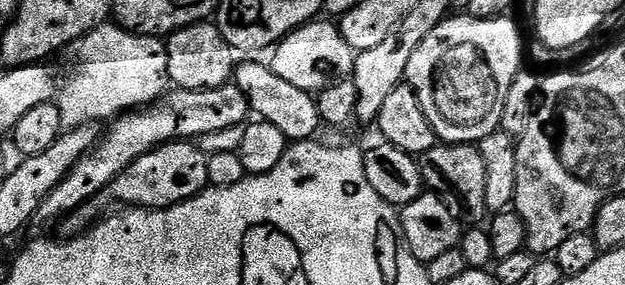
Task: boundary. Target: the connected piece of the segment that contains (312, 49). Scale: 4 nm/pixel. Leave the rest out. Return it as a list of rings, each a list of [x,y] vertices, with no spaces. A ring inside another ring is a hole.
[[[325,18],[305,23],[285,35],[274,47],[272,54],[272,58],[269,59],[272,71],[295,88],[312,94],[320,93],[337,82],[350,79],[357,55],[356,51],[343,40],[340,27],[334,21]]]

